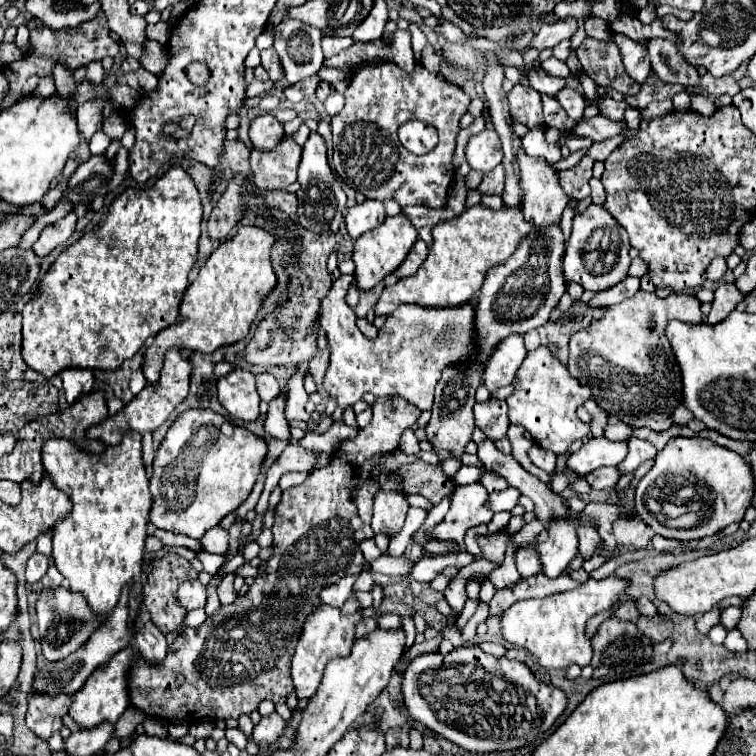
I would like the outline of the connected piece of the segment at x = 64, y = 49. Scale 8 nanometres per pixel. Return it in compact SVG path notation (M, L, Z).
M99 11L97 17L93 21L85 21L83 25L77 27L65 27L65 29L47 29L47 25L43 25L39 19L31 19L27 23L29 31L31 31L31 39L29 43L33 45L33 53L29 57L23 57L19 61L13 61L9 65L3 65L1 71L7 77L11 89L9 95L5 97L5 101L1 103L1 109L9 109L11 105L15 105L21 97L27 97L33 93L33 89L37 87L41 77L49 77L53 75L53 67L61 61L61 65L65 65L67 69L79 69L83 65L89 65L91 61L101 61L103 57L111 55L115 57L119 53L119 45L117 41L113 41L109 37L109 27L107 27L107 19L105 13Z

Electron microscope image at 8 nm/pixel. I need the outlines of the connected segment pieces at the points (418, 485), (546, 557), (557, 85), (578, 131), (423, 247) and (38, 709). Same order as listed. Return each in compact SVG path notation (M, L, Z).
M419 461L413 465L403 465L399 471L403 473L405 491L423 495L433 505L437 505L443 497L453 493L453 483L445 477L441 467L433 467L425 461Z
M555 519L547 527L549 537L545 543L537 547L543 563L543 573L551 579L559 577L571 559L579 553L579 537L573 521L565 519Z
M535 69L531 71L531 81L529 81L529 87L533 87L535 91L543 93L543 95L555 95L559 89L563 89L565 81L559 79L559 77L549 77L545 75L543 69Z
M597 115L595 119L581 119L573 133L577 137L591 137L593 141L603 141L603 139L609 139L609 137L615 137L619 135L623 129L625 129L625 121L613 121L609 117L603 117L603 115Z
M417 239L415 245L411 247L407 259L405 259L405 261L399 265L399 269L395 271L395 277L409 277L409 275L415 275L417 269L423 265L427 253L429 253L427 243L423 243L421 239Z
M31 695L27 711L27 727L41 739L49 739L53 731L61 729L61 719L69 711L71 697L39 697Z

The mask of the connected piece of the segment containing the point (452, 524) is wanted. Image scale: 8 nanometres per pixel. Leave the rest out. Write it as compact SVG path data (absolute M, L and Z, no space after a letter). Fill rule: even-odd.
M457 485L447 517L429 535L423 535L421 531L417 531L413 539L419 545L425 545L429 539L433 541L451 539L459 544L460 551L466 551L465 533L471 527L489 523L493 519L493 511L487 507L487 499L489 499L487 489L459 489Z

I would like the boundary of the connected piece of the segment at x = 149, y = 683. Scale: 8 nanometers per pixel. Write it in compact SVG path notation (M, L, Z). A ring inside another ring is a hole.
M401 397L377 399L373 405L373 419L365 429L359 429L355 439L347 439L335 451L331 463L325 469L313 469L307 481L299 487L283 491L279 505L275 507L273 525L273 555L261 563L255 583L249 587L247 595L235 599L231 605L221 605L207 621L195 629L185 629L177 635L173 645L169 645L165 661L159 665L147 663L141 655L135 655L129 667L129 703L135 709L145 711L151 717L163 719L183 719L183 721L219 721L219 719L239 719L241 715L251 715L261 701L269 699L273 703L287 701L287 695L295 691L291 671L291 657L295 653L303 621L321 605L321 589L337 583L345 575L359 575L365 569L365 557L359 549L363 539L371 539L375 533L371 525L365 525L353 503L353 495L359 485L371 479L373 457L393 453L399 449L399 437L405 429L413 427L421 411ZM177 675L185 677L185 683L175 683Z

